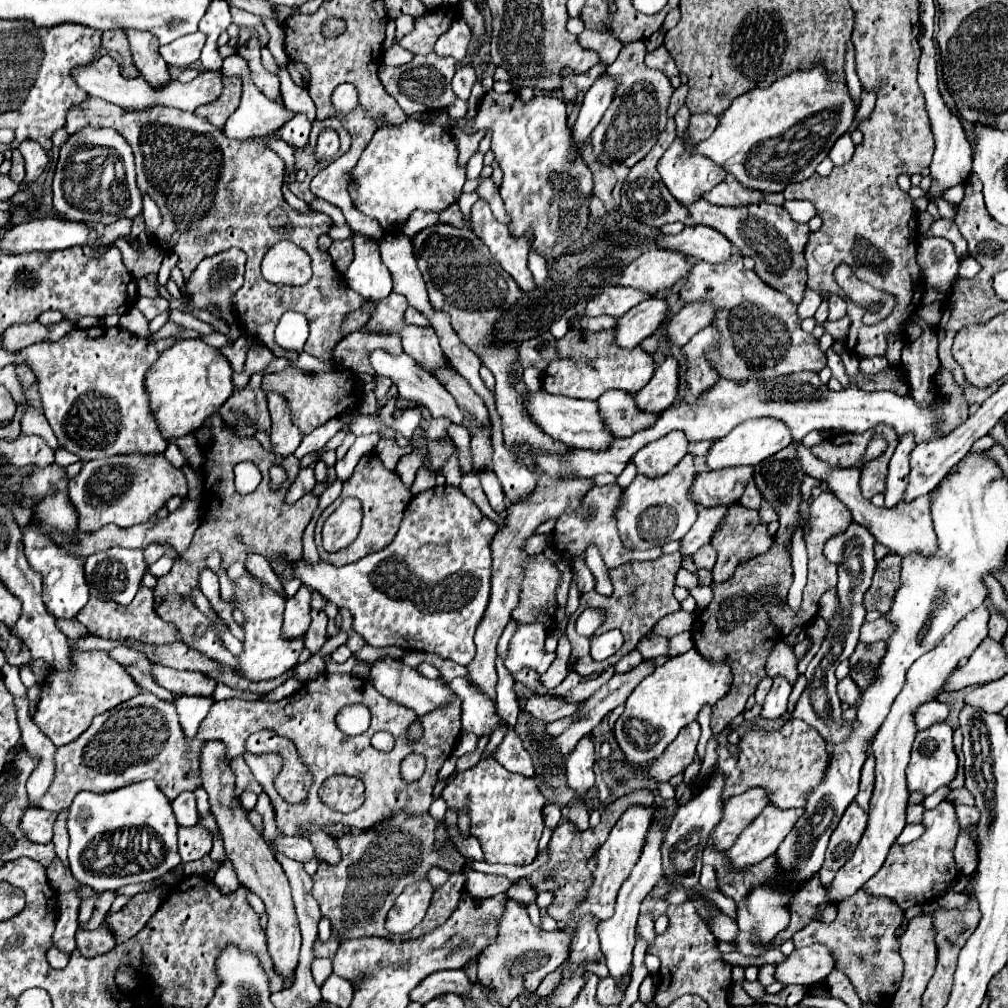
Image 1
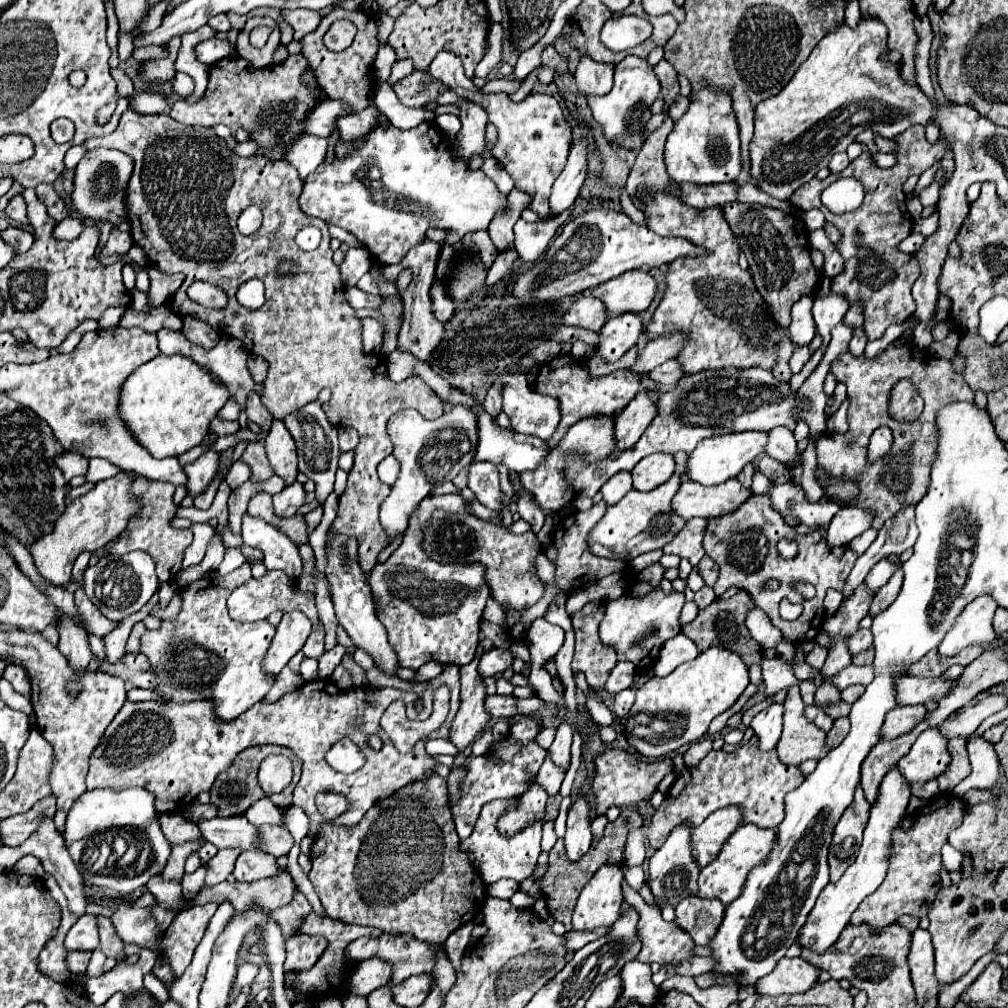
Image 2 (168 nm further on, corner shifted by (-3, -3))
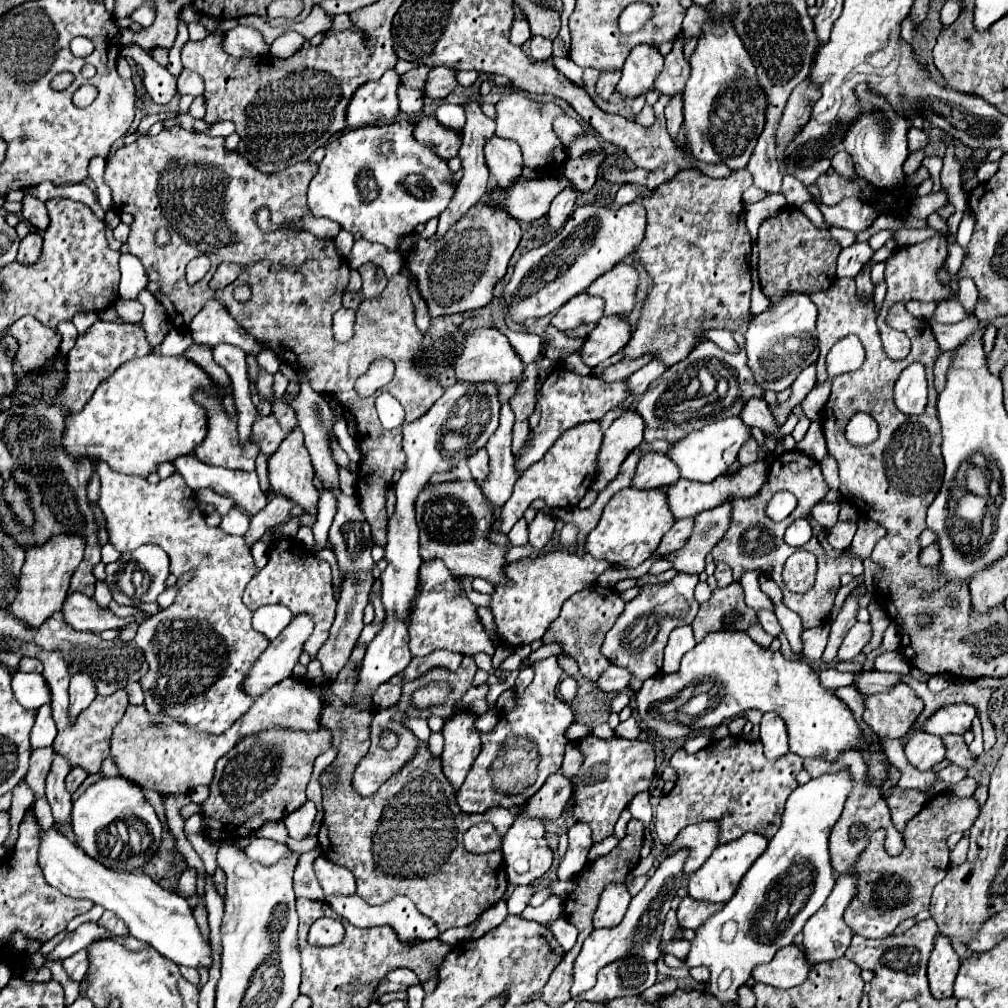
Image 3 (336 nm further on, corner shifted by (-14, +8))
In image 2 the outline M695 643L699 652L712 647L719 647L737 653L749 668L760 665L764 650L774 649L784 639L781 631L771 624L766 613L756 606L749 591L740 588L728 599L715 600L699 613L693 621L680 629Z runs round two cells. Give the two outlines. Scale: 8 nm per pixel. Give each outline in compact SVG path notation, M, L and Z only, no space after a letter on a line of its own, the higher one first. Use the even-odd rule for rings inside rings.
M740 588L728 599L715 600L705 609L699 610L696 619L681 628L680 632L695 643L699 652L719 647L737 653L748 668L752 665L760 665L762 657L764 657L764 649L757 640L753 639L751 632L745 625L746 616L754 607L756 607L756 603L751 593Z
M757 606L749 611L745 625L747 625L753 639L757 640L764 650L774 649L784 639L781 631L771 624L766 613Z

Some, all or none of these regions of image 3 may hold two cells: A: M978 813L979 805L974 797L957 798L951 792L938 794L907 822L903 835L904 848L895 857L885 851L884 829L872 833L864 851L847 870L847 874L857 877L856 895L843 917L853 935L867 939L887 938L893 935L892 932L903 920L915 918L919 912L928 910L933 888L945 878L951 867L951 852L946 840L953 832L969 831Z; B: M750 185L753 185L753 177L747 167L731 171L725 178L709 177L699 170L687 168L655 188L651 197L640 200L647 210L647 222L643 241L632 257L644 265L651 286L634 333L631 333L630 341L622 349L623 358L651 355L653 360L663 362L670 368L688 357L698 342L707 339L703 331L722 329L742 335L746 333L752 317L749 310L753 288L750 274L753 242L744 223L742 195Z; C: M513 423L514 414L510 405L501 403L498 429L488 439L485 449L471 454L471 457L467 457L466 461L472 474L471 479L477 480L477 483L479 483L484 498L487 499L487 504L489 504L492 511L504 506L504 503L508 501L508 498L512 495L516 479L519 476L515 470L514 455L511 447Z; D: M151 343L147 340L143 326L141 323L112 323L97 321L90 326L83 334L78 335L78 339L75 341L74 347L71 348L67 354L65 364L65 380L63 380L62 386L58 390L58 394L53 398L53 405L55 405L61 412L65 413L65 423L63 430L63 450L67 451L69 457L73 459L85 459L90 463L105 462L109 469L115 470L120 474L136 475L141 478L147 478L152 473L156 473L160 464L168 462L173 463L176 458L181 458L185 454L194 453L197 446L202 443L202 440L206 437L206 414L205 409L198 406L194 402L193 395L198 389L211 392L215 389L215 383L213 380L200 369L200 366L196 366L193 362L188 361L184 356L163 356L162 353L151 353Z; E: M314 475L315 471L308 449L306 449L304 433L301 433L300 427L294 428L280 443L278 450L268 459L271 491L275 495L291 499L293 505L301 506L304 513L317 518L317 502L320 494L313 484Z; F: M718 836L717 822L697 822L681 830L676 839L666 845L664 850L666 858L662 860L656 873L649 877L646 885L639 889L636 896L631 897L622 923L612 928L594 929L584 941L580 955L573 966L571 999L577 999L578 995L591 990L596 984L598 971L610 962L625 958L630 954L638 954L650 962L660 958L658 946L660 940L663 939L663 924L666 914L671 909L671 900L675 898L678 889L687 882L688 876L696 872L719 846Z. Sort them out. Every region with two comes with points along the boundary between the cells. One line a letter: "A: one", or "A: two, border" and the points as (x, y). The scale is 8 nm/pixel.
A: one
B: one
C: two, border (485, 449), (488, 459), (488, 470), (487, 474), (478, 482)
D: two, border (150, 353), (126, 361), (93, 391), (81, 410), (65, 413)
E: one
F: two, border (666, 857), (677, 849), (684, 848), (687, 851), (687, 855), (682, 869), (688, 875)

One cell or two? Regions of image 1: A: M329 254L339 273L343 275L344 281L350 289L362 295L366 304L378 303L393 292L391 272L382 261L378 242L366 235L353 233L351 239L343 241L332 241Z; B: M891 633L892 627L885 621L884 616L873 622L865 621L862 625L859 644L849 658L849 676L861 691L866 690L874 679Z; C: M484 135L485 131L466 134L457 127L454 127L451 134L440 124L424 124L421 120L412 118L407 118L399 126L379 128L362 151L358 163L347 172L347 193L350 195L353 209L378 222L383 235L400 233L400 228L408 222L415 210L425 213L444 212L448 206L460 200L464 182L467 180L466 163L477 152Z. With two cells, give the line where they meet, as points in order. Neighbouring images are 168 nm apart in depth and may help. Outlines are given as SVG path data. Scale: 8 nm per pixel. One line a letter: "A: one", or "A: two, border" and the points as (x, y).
A: two, border (351, 239), (350, 244), (353, 247), (354, 256), (343, 275)
B: two, border (886, 641), (878, 640), (869, 644), (859, 643)
C: two, border (451, 134), (451, 138), (458, 151), (457, 160), (465, 163)

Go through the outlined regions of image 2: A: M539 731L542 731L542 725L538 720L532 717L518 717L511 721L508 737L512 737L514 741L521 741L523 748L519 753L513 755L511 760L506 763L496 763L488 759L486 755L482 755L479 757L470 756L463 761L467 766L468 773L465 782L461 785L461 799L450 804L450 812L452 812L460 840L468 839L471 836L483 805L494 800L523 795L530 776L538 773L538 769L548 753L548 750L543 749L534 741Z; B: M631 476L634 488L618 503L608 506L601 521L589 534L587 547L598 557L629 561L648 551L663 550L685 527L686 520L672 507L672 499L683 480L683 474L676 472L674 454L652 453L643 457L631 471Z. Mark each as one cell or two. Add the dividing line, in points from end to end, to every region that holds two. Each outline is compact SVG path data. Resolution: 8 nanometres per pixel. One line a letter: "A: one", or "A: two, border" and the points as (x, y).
A: one
B: two, border (675, 471), (667, 480), (650, 490), (641, 491), (634, 488)

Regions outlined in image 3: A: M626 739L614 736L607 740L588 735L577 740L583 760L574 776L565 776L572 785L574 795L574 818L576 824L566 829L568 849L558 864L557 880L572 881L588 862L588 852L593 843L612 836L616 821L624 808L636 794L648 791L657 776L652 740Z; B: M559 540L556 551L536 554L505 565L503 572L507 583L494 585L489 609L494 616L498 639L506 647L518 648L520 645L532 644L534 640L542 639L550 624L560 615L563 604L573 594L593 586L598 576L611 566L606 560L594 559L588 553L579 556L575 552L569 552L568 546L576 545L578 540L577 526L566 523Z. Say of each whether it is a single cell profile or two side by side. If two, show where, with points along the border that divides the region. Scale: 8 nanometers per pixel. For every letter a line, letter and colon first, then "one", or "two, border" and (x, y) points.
A: two, border (577, 822), (581, 821), (589, 828), (592, 843)
B: one

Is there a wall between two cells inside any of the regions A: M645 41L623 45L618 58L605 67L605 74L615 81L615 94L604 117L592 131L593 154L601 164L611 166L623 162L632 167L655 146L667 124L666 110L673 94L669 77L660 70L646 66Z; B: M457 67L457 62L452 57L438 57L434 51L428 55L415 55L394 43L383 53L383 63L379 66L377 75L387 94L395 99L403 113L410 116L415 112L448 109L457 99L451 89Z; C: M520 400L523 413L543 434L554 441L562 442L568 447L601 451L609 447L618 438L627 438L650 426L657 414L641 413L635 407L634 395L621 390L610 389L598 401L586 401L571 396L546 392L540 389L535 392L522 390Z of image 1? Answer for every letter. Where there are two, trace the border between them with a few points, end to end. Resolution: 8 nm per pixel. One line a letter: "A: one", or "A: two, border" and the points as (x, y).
A: one
B: two, border (414, 54), (409, 61), (401, 66), (383, 64)
C: two, border (597, 401), (596, 412), (598, 417), (605, 429), (615, 438)

